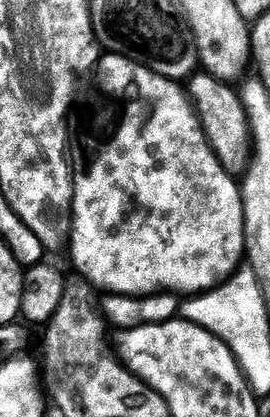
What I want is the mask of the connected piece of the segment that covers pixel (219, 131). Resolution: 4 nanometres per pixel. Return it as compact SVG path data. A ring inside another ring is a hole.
M198 72L189 79L188 97L220 164L229 174L242 176L250 169L252 161L252 135L250 120L246 117L246 106L242 102L239 91L234 89L233 85L213 78L210 74Z

